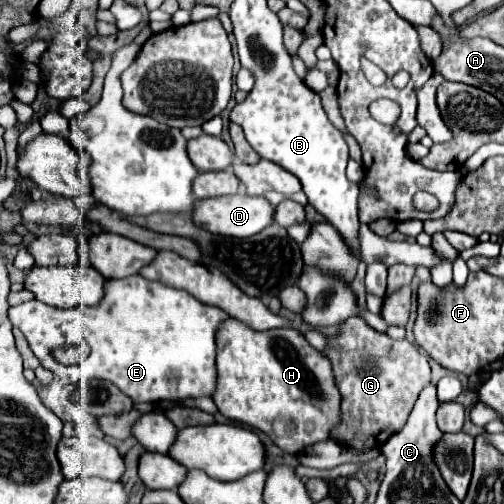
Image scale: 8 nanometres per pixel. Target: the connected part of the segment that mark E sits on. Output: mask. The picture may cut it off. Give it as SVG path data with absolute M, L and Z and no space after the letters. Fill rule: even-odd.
M142 275L132 279L108 279L106 295L100 305L76 309L56 309L44 305L36 299L10 307L8 317L12 327L20 329L38 357L44 369L50 369L62 383L78 383L82 379L108 379L124 391L134 403L154 403L164 399L186 399L186 397L212 397L216 391L216 333L218 327L228 319L228 313L220 307L204 305L188 291L162 285L158 281L148 281ZM84 341L90 345L90 355L78 365L60 365L50 355L52 347L80 345Z

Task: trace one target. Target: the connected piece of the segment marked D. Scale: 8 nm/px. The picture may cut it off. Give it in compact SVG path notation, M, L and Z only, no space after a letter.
M228 195L228 197L212 197L212 199L202 199L196 201L196 209L194 209L194 221L198 227L204 227L212 233L218 235L228 235L228 237L252 237L260 231L264 231L266 227L270 227L274 223L274 211L276 207L264 199L264 197L250 197L250 195Z

